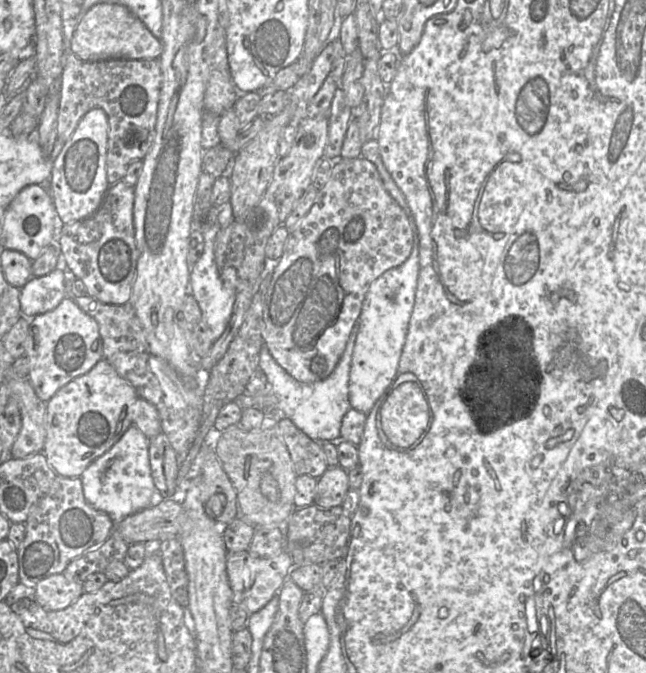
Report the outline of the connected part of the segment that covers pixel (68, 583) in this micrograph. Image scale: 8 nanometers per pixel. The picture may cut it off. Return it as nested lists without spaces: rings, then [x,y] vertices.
[[[63,573],[52,574],[35,585],[34,601],[46,610],[62,610],[85,592],[83,583],[71,580]]]

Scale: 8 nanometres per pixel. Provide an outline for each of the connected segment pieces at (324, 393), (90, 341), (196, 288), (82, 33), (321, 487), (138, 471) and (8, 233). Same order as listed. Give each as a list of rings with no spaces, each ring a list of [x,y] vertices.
[[[359,318],[351,331],[345,350],[334,371],[326,379],[314,383],[297,381],[275,361],[265,344],[261,349],[259,369],[264,372],[267,378],[269,390],[277,397],[277,412],[279,415],[289,418],[296,427],[318,442],[338,442],[341,440],[342,419],[351,408],[349,378],[358,331]]]
[[[65,297],[55,309],[30,318],[24,355],[29,361],[28,380],[38,398],[47,402],[61,387],[90,371],[103,358],[98,324],[72,298]]]
[[[218,223],[203,227],[205,232],[204,251],[193,267],[190,267],[189,292],[198,302],[203,319],[211,332],[212,342],[218,340],[225,331],[236,299],[236,291],[223,282],[215,262],[214,244],[220,229],[221,227]]]
[[[111,3],[91,7],[78,23],[70,44],[70,52],[84,61],[158,59],[162,51],[162,42],[128,8]]]
[[[339,465],[328,467],[318,478],[314,504],[321,508],[341,506],[349,489],[348,471]]]
[[[134,424],[103,455],[95,459],[81,474],[82,488],[87,503],[105,512],[114,522],[137,513],[159,499],[149,461],[147,438]]]
[[[31,184],[23,188],[8,205],[2,226],[2,245],[35,260],[49,245],[58,246],[63,222],[58,216],[52,196],[46,187]]]

